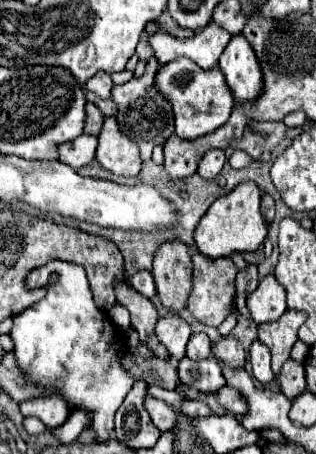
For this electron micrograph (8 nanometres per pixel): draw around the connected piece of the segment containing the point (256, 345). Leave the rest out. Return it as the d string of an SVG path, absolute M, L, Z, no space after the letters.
M254 341L250 347L250 359L252 359L252 375L256 377L256 381L268 385L276 377L270 367L270 349L260 341Z

